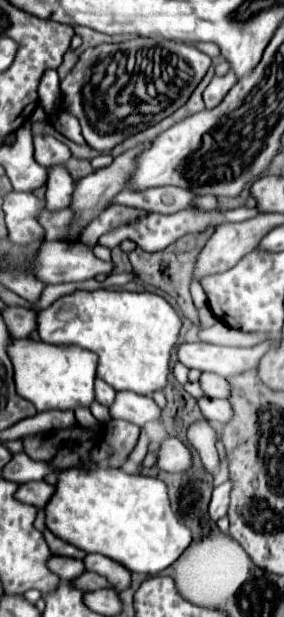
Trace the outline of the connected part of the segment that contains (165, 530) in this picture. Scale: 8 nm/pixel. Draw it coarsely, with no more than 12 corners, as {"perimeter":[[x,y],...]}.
{"perimeter":[[59,473],[47,527],[157,575],[191,543],[161,479]]}

